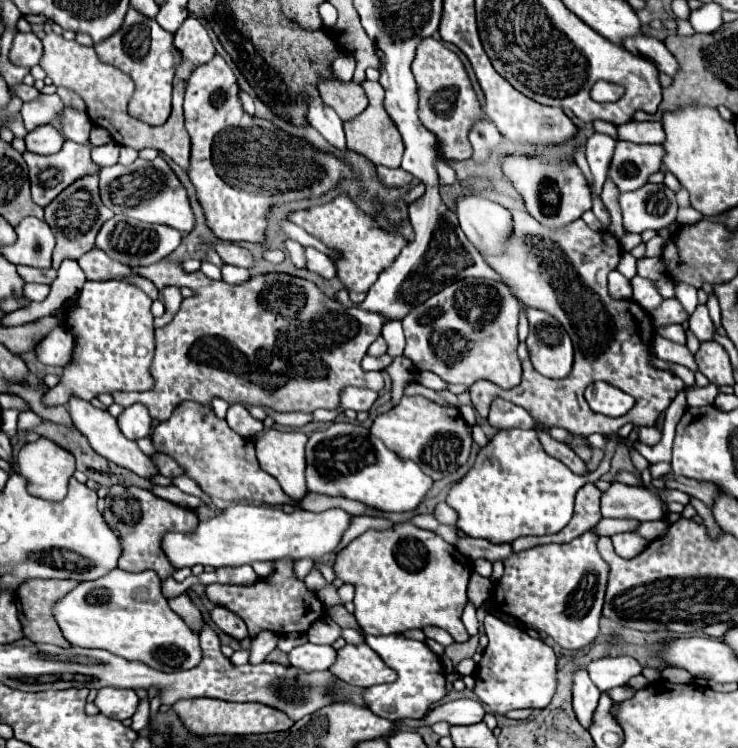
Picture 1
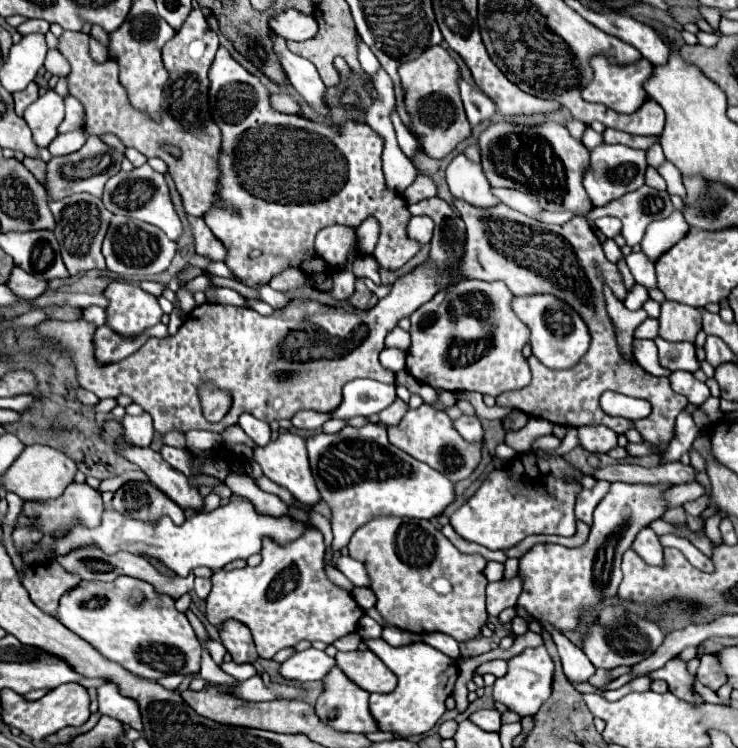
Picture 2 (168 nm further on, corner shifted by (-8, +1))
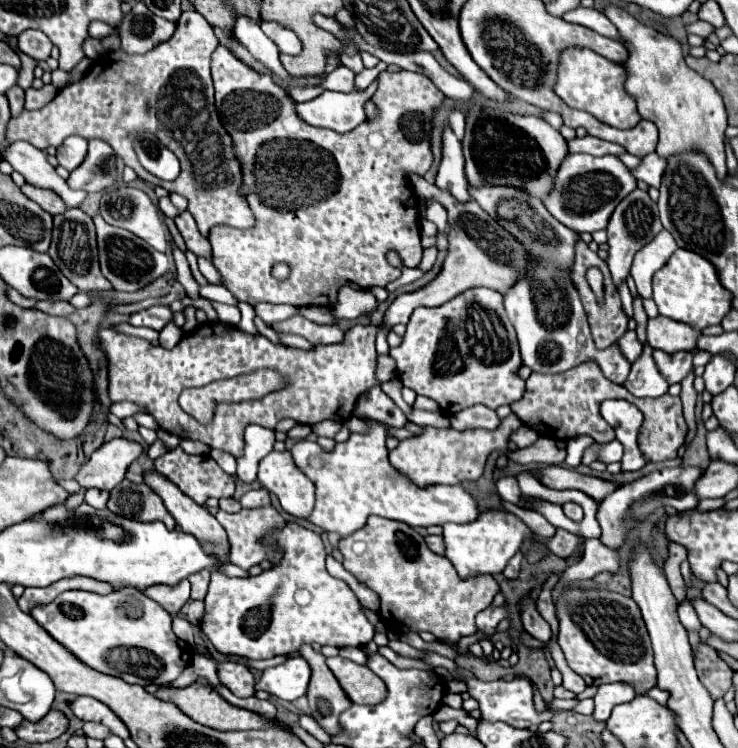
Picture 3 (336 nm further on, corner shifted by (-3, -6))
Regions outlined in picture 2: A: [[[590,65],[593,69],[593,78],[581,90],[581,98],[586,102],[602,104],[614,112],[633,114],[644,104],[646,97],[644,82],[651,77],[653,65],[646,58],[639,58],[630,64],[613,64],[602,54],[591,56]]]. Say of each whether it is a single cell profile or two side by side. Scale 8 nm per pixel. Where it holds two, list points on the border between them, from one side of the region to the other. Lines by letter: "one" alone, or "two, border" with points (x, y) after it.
A: one

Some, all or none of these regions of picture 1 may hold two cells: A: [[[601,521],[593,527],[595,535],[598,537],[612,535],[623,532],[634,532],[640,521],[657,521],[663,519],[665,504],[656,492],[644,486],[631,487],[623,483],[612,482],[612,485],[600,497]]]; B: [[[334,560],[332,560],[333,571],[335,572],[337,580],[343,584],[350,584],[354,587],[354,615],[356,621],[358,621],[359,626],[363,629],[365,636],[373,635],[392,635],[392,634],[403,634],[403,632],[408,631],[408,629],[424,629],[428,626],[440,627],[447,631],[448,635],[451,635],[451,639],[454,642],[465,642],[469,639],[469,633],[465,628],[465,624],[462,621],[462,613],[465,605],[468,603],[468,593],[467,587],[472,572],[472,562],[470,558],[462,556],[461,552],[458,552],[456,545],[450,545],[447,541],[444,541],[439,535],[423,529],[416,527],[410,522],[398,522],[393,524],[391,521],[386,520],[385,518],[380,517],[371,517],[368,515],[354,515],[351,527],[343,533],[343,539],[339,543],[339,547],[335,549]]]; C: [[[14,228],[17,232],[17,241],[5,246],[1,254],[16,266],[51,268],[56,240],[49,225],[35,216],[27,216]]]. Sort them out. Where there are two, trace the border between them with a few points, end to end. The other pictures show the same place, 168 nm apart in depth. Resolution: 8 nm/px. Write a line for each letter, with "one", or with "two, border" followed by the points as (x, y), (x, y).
A: two, border (602, 517), (634, 518), (639, 522)
B: two, border (394, 525), (385, 530), (375, 530), (372, 528), (365, 530), (353, 538), (334, 556)
C: one

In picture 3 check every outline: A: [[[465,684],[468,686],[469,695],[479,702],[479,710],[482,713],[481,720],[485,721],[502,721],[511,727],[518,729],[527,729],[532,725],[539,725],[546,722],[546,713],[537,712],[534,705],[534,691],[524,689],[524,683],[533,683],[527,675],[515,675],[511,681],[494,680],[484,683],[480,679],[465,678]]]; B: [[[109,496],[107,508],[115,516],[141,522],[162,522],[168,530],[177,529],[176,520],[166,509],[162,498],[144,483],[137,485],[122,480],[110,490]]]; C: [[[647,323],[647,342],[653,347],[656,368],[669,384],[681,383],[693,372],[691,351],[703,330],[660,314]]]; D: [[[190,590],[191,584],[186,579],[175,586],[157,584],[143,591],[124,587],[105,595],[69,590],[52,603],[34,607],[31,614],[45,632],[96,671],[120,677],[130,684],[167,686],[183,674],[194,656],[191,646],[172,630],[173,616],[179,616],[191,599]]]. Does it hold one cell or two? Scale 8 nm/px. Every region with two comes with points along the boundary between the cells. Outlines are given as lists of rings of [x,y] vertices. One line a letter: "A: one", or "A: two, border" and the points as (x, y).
A: one
B: one
C: two, border (653, 349), (660, 348), (666, 352), (690, 351)
D: two, border (142, 592), (155, 600), (172, 616)

